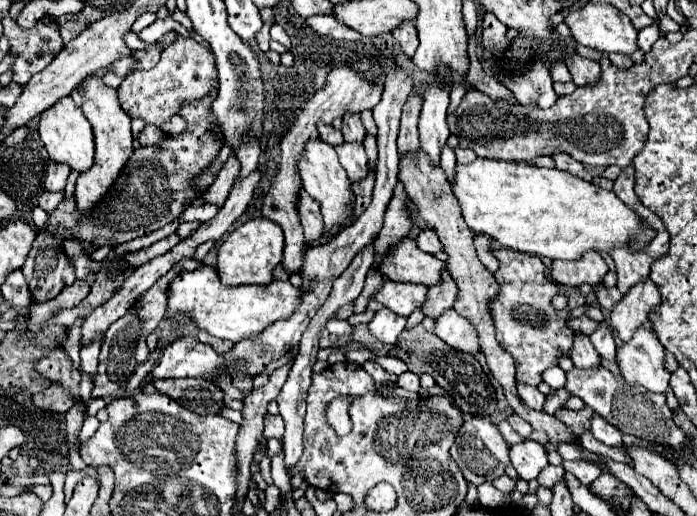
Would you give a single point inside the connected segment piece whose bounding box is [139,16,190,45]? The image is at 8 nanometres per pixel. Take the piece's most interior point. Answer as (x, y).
(151, 34)

